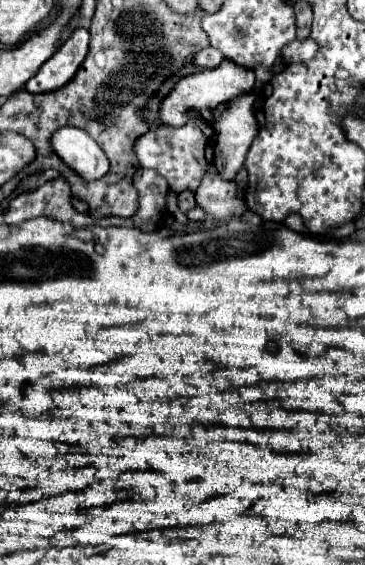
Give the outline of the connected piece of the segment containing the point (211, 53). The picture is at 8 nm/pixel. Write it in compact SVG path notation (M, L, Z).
M207 47L207 49L199 51L199 53L193 57L193 65L199 65L199 67L203 67L203 69L213 69L213 67L217 67L221 61L223 61L223 55L221 55L217 49L213 49L213 47Z

